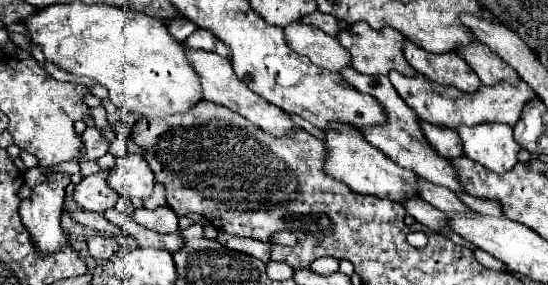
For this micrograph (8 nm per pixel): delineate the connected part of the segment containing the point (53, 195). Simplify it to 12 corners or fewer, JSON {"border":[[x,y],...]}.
{"border":[[66,173],[22,201],[20,217],[40,257],[70,245],[60,225]]}

